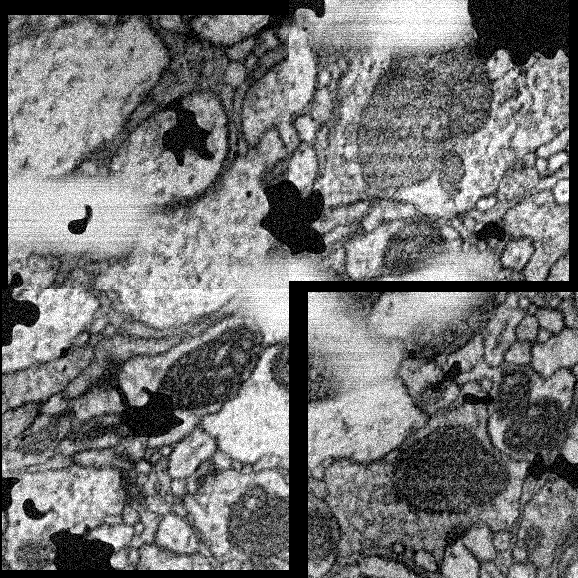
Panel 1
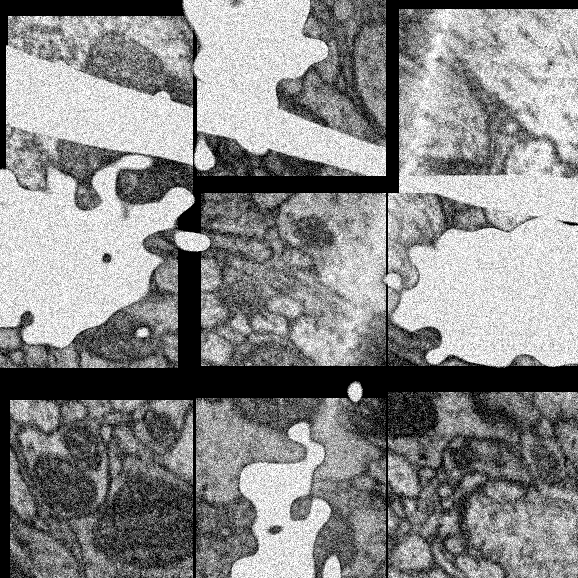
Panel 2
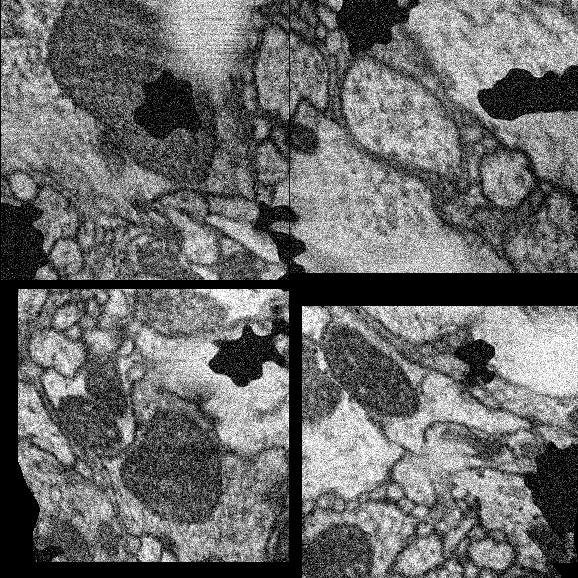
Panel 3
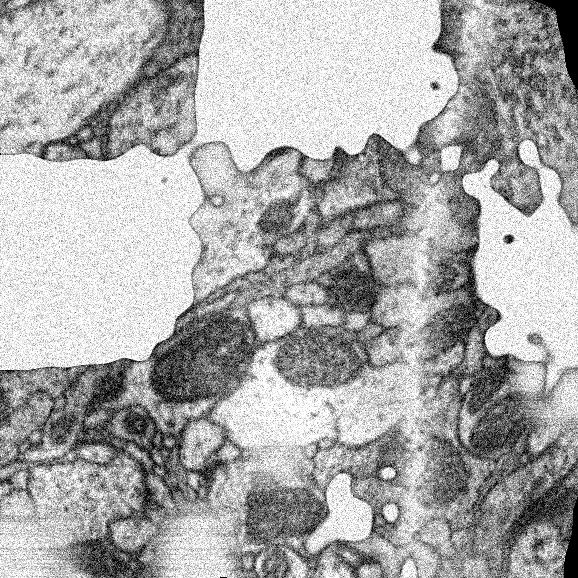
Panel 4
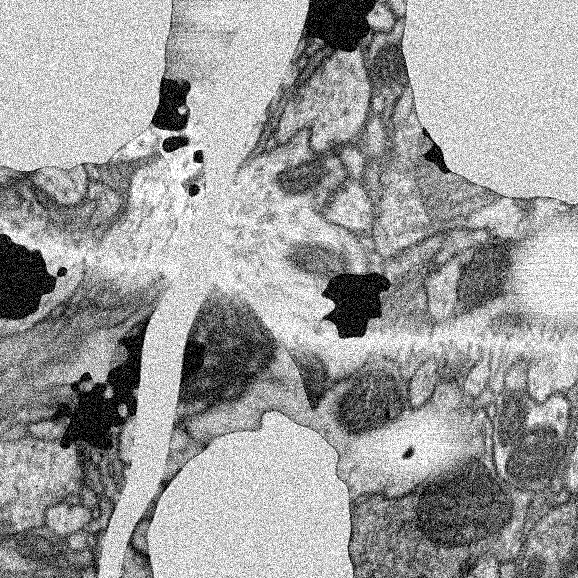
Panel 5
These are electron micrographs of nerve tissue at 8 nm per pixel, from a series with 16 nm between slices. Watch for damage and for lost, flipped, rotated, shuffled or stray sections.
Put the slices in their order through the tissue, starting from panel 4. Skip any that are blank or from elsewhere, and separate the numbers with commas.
4, 2, 5, 1, 3

